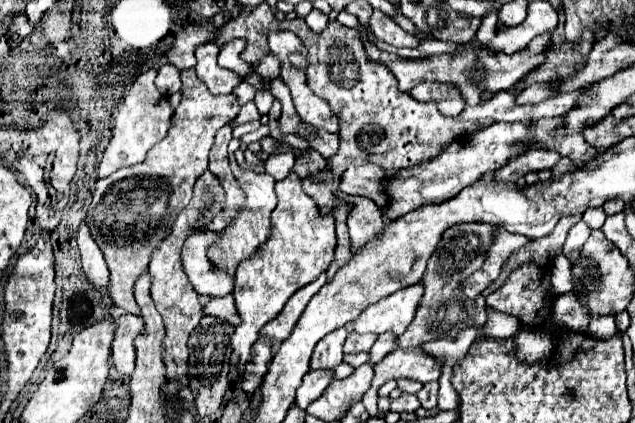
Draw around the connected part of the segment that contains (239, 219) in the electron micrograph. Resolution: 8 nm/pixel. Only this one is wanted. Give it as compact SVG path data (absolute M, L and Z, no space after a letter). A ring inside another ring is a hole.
M232 158L230 160L230 168L232 168L232 174L236 176L240 188L244 190L246 194L246 204L244 208L230 220L230 224L224 228L222 232L222 238L218 242L214 242L210 248L208 248L208 258L212 260L212 264L216 264L218 268L230 272L230 276L234 276L236 272L236 266L250 258L260 244L264 244L270 234L272 234L272 222L270 222L270 214L272 210L276 208L276 194L274 194L274 178L270 174L256 174L252 170L244 170L236 164L236 160Z

